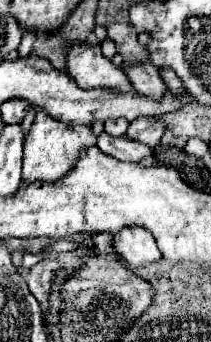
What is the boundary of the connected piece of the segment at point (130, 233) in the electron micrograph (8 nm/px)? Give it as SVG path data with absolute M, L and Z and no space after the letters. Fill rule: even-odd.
M126 228L126 232L114 234L114 246L132 268L144 268L162 260L162 252L154 242L154 236L144 228Z

